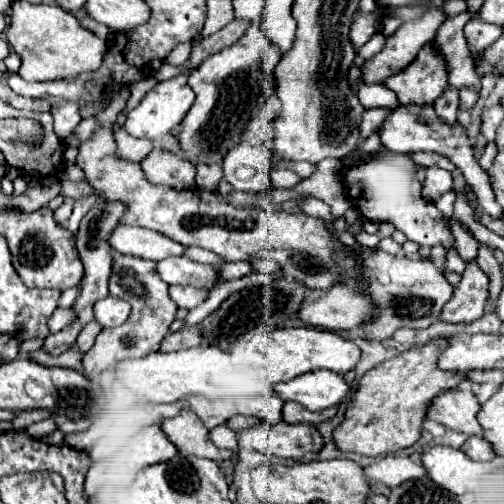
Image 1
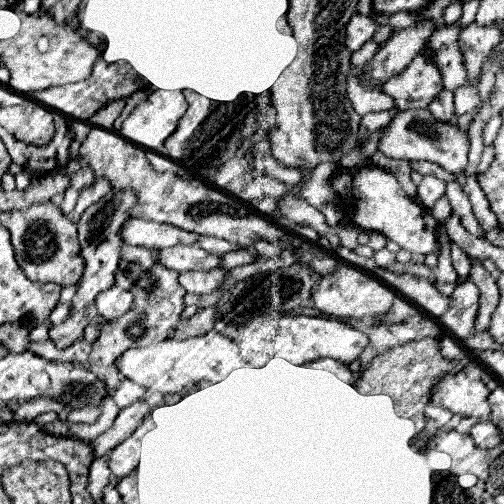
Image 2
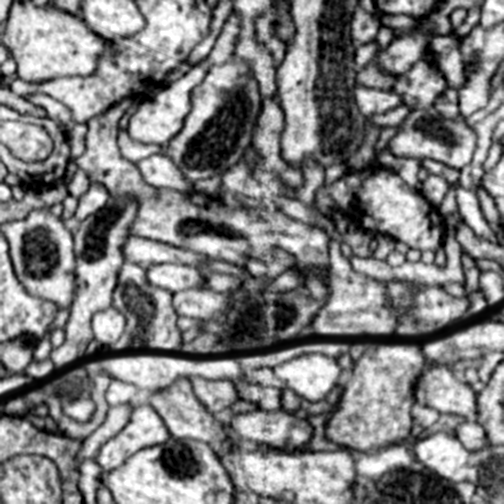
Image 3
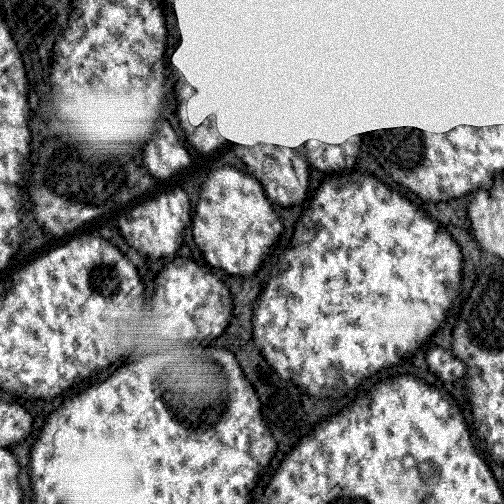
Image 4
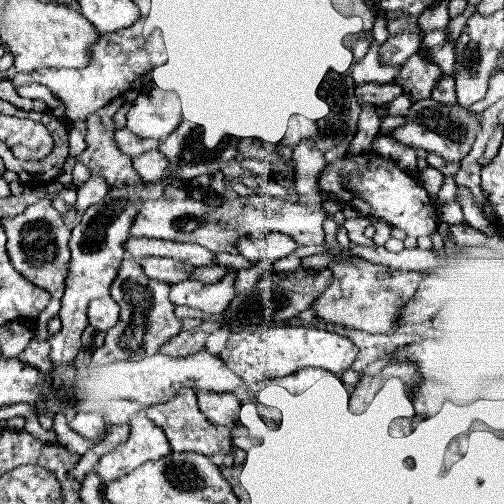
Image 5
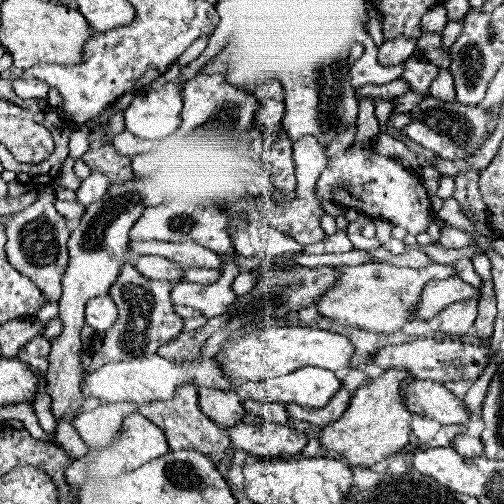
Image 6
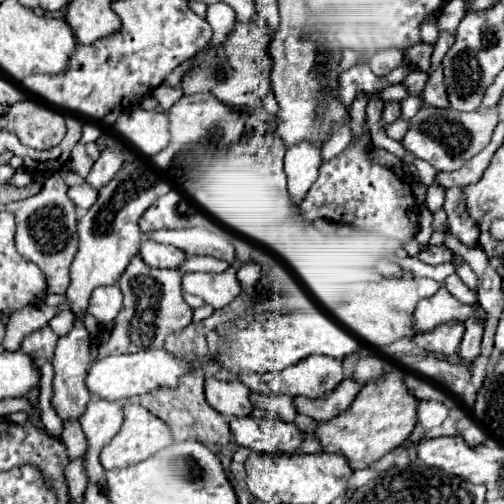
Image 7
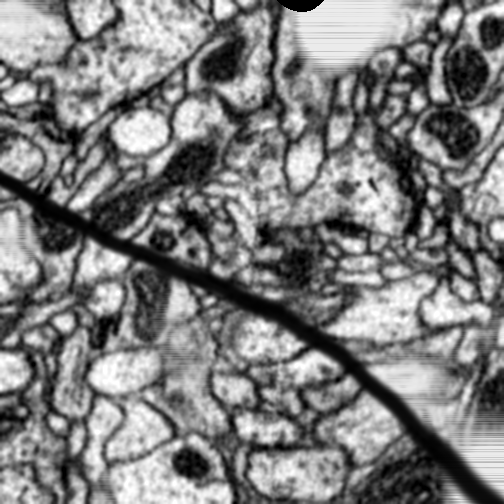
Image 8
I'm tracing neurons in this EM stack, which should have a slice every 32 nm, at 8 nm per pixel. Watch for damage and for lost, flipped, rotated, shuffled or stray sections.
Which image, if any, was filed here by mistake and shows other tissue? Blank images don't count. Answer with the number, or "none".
4

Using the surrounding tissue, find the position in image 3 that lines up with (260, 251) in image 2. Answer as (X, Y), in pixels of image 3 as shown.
(255, 276)

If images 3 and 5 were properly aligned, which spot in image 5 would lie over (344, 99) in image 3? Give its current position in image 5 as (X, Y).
(342, 92)

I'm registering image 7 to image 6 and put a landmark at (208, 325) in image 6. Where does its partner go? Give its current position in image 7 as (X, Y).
(215, 315)

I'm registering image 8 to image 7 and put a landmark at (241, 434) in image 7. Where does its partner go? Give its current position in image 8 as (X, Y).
(245, 428)

